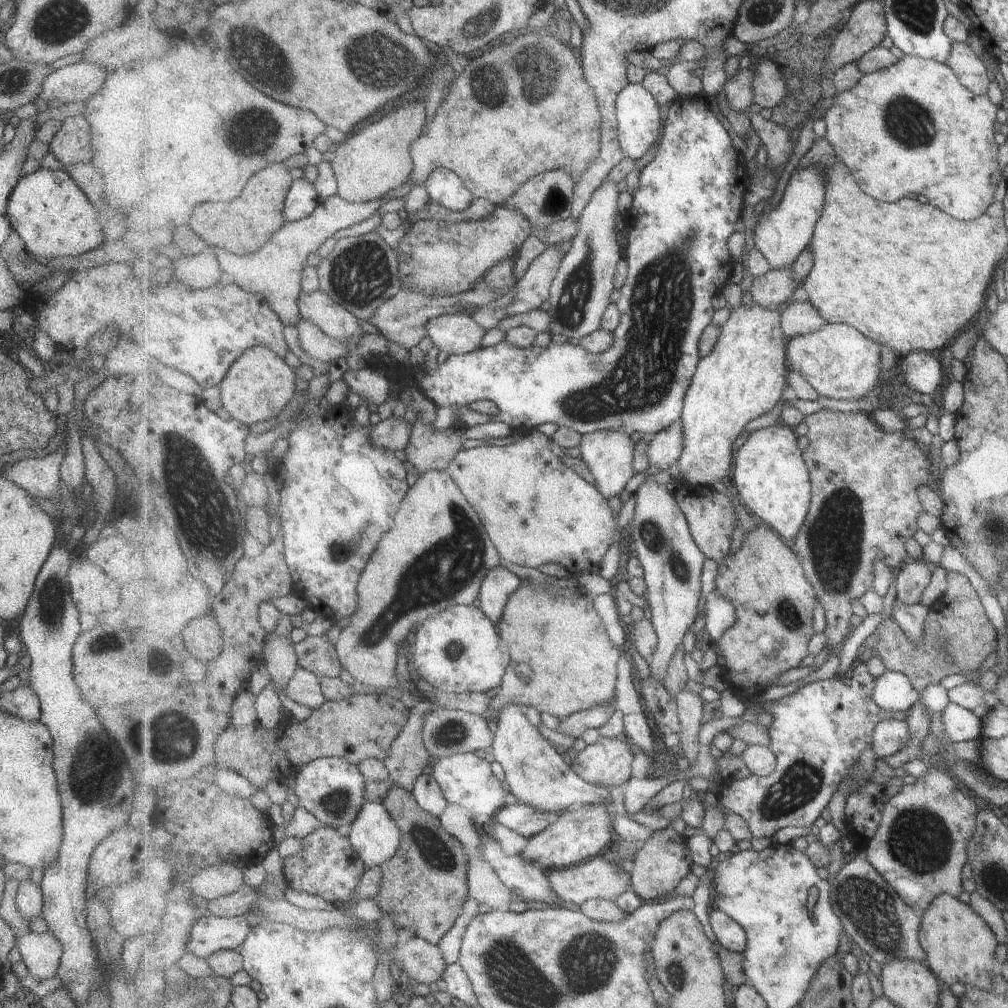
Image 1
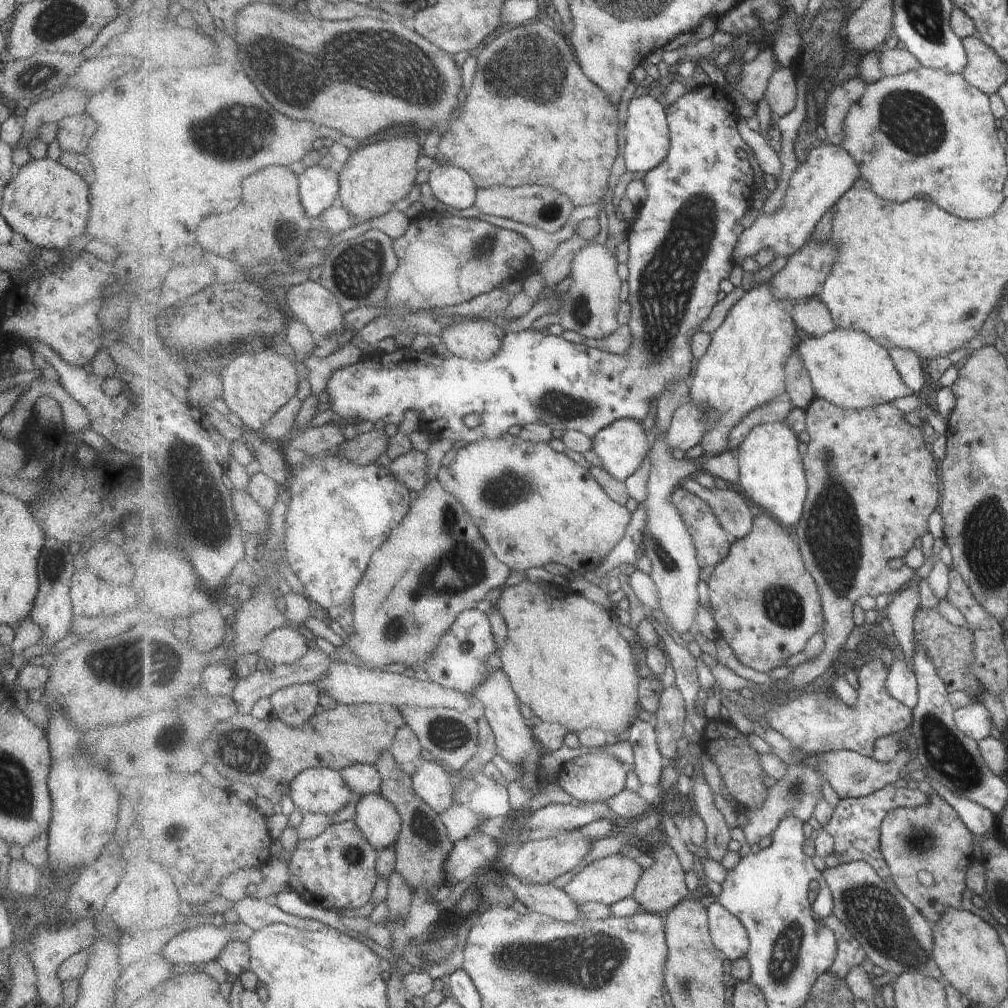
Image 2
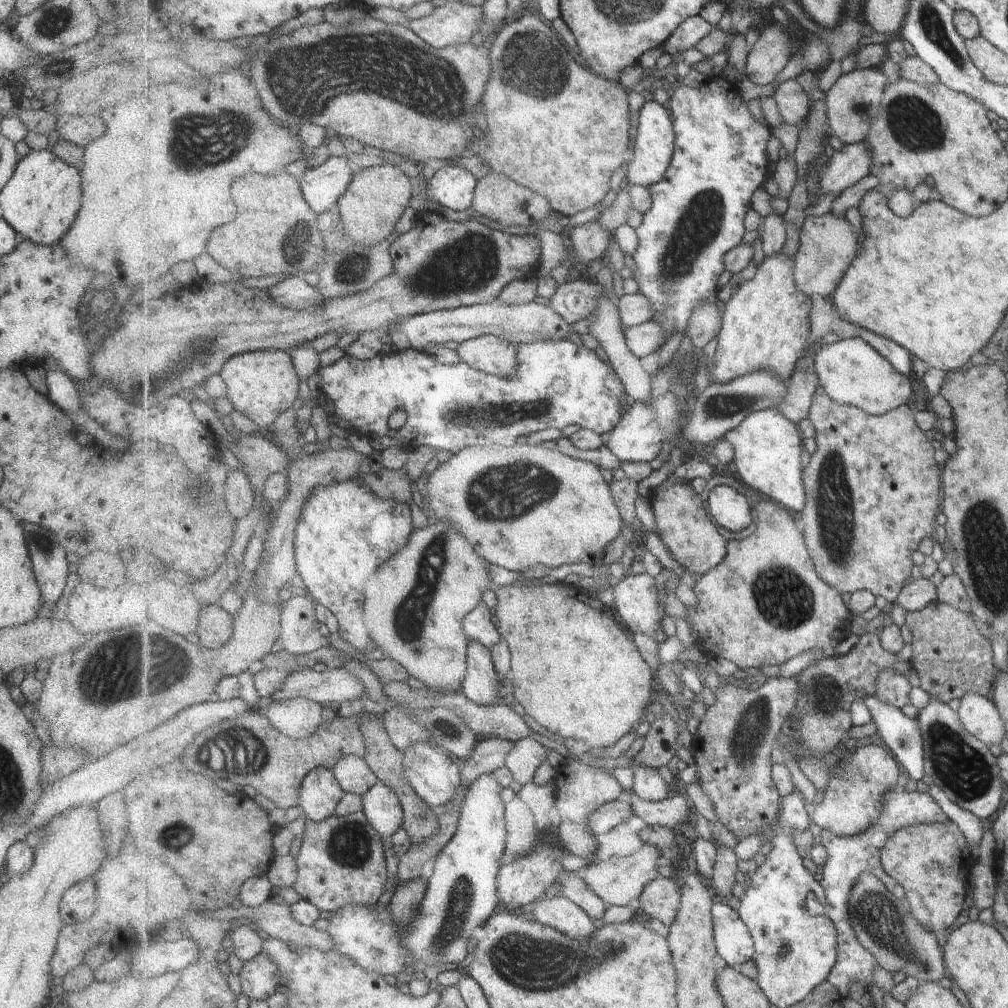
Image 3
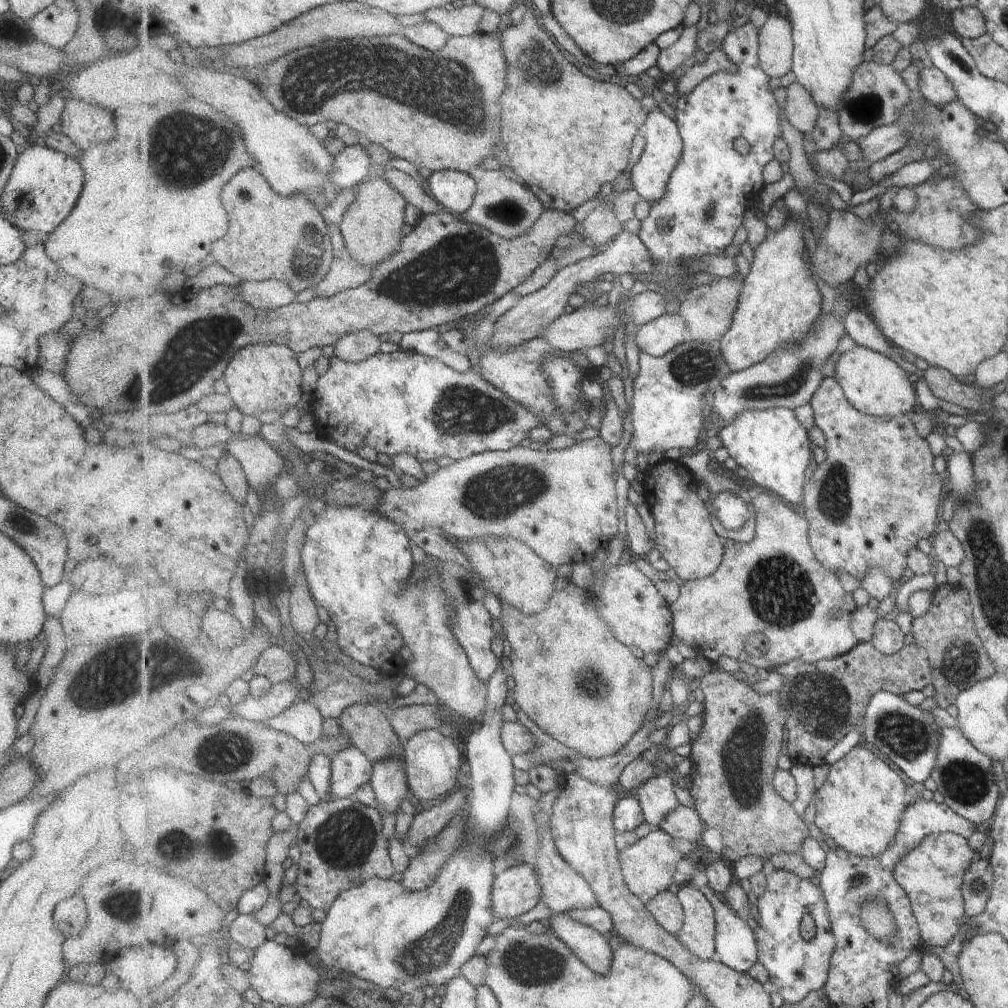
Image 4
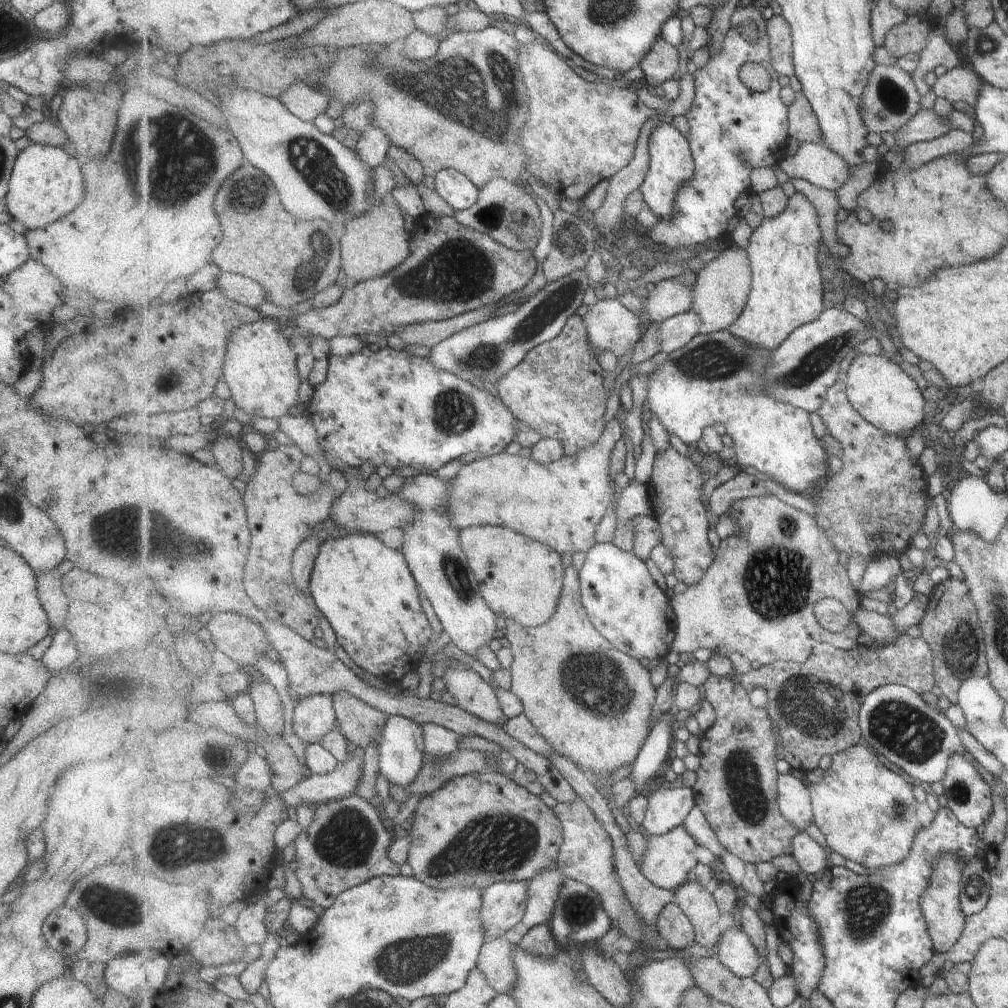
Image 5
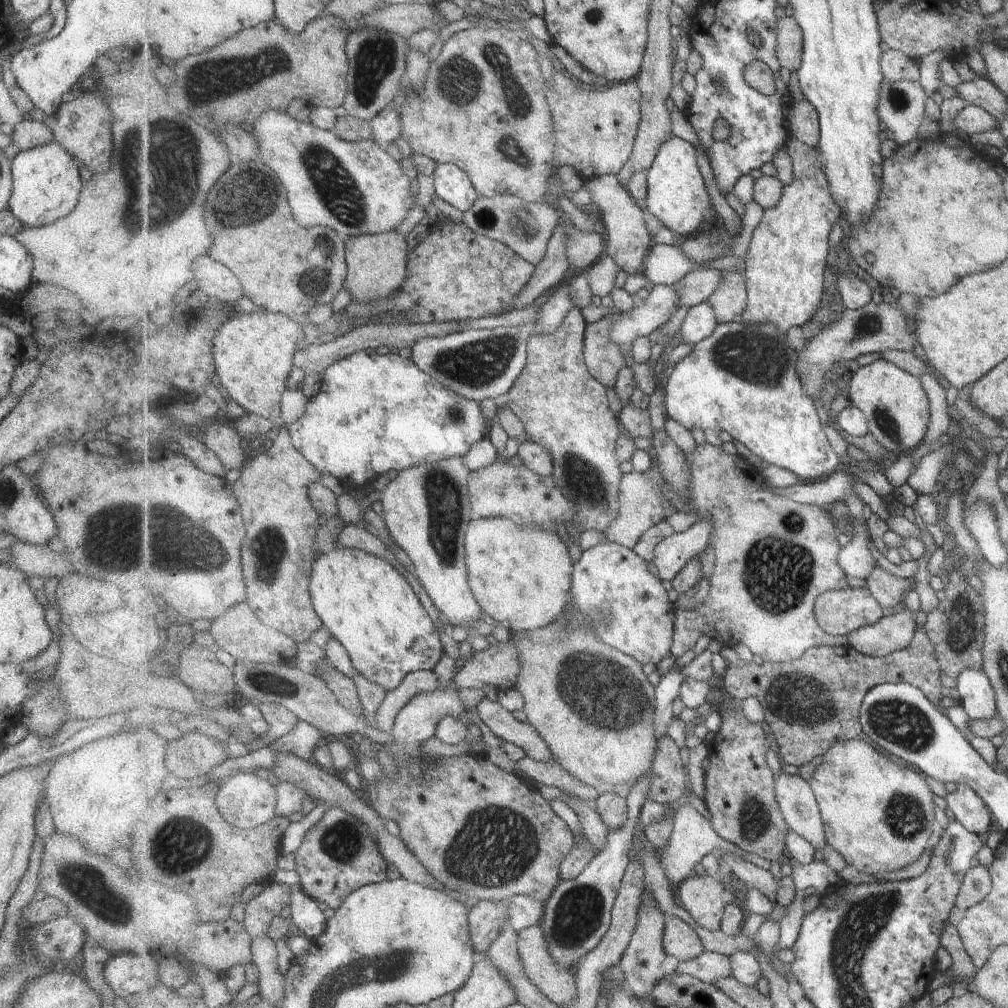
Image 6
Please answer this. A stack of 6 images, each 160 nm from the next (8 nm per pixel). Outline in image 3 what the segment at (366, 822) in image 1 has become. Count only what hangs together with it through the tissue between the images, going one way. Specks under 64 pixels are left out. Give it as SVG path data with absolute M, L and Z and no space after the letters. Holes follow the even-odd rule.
M383 781L374 784L363 796L363 812L382 834L392 837L404 826L404 810L397 794Z

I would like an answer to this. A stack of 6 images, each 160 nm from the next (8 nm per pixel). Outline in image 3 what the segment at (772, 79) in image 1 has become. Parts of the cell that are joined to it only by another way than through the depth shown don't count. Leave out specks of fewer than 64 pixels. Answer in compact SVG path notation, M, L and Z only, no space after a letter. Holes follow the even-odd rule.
M795 79L779 84L773 98L778 102L781 114L787 123L799 127L803 126L803 122L807 122L812 107L803 86Z

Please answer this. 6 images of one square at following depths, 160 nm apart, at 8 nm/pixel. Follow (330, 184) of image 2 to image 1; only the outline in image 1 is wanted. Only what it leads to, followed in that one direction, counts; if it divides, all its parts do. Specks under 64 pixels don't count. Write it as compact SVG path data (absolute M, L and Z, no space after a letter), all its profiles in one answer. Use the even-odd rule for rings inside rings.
M304 177L295 179L286 200L284 210L286 222L310 217L321 201L322 198L313 180L305 180Z

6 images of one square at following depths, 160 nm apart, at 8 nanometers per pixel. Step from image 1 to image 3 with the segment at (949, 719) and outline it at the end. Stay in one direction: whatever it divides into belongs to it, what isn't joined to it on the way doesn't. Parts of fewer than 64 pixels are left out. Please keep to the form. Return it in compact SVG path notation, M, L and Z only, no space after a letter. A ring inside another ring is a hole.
M966 692L958 701L956 713L960 725L986 747L999 744L1006 732L991 698Z

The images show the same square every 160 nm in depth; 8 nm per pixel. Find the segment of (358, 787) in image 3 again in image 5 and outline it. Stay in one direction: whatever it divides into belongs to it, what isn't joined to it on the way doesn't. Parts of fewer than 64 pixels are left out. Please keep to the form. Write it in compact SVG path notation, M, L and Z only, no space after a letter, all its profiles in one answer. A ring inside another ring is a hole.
M361 752L338 762L337 768L328 775L311 774L288 791L280 793L289 807L308 804L316 807L321 803L341 800L355 794L363 776L364 756Z

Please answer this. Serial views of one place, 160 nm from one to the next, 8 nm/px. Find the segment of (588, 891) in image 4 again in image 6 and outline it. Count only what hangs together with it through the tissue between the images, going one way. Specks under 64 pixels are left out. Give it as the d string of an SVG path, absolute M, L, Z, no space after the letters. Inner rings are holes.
M525 895L511 897L508 905L510 925L517 934L526 928L539 925L544 917L544 907L542 902L525 898Z

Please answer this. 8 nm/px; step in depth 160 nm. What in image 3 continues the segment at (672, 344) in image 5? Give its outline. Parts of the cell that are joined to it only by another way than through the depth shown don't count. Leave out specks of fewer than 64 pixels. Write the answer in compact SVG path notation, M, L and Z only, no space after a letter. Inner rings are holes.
M655 320L625 328L624 335L630 351L639 358L645 358L653 352L658 353L666 342L663 327Z

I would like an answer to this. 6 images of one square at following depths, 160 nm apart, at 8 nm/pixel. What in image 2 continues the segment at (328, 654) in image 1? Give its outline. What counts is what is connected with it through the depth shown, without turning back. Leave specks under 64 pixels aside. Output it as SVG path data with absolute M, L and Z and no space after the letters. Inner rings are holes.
M307 650L307 654L299 660L295 660L291 664L269 665L263 670L255 670L247 680L239 680L237 690L235 690L235 700L240 706L239 712L251 714L253 705L259 699L269 699L278 690L285 687L290 687L299 683L316 683L328 670L332 663L326 653L321 650Z

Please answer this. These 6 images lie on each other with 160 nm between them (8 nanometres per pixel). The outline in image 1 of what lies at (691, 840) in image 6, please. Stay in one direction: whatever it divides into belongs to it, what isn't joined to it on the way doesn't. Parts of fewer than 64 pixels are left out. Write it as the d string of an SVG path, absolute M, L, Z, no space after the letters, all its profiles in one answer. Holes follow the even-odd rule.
M603 855L589 859L588 861L547 872L547 876L561 902L571 902L581 906L584 902L597 899L616 901L619 896L632 890L632 873L626 871L621 865L609 861Z

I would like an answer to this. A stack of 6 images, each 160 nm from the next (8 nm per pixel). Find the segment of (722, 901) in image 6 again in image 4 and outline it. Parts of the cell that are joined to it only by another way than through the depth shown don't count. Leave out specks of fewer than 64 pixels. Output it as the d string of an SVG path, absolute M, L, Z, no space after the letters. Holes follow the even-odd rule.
M691 882L681 885L677 896L686 915L685 925L677 934L679 942L691 950L691 954L712 960L717 954L717 926L710 900Z

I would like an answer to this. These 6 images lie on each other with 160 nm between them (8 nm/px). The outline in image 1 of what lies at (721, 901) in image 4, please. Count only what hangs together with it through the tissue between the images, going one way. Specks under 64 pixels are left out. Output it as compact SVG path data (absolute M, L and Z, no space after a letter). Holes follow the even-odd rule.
M719 908L713 910L710 913L710 923L721 946L736 953L744 953L747 950L748 936L746 930L725 911Z

